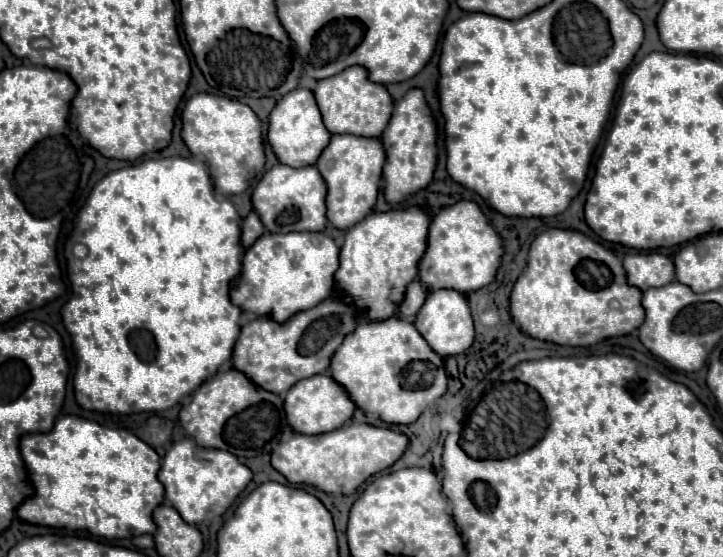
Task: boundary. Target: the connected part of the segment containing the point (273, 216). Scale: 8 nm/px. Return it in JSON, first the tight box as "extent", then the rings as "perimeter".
{"extent":[252,164,326,232],"perimeter":[[[284,164],[272,166],[252,192],[254,212],[260,216],[266,232],[320,232],[326,226],[326,184],[316,166],[290,168]]]}

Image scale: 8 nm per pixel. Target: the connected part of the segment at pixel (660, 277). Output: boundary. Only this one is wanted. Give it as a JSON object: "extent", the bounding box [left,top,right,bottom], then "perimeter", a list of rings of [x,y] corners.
{"extent":[624,252,674,292],"perimeter":[[[638,252],[624,258],[624,270],[628,284],[646,292],[648,288],[660,288],[674,280],[672,258],[660,252]]]}

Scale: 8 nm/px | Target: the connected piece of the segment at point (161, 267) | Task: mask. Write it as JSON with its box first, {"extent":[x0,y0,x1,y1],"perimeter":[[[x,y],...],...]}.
{"extent":[62,156,242,414],"perimeter":[[[172,156],[156,160],[144,159],[110,172],[104,176],[90,192],[86,204],[80,208],[76,216],[76,226],[72,230],[74,242],[82,242],[88,248],[88,256],[84,260],[70,258],[68,260],[68,280],[72,288],[72,300],[64,306],[62,322],[72,336],[74,354],[76,354],[76,374],[74,374],[74,398],[84,410],[92,412],[110,412],[110,414],[134,414],[134,412],[152,412],[152,410],[168,410],[182,396],[194,392],[206,378],[214,376],[216,370],[230,360],[232,346],[240,334],[238,318],[242,310],[230,302],[228,284],[232,278],[240,274],[242,260],[242,244],[240,244],[240,216],[232,202],[222,200],[214,194],[212,180],[206,172],[204,162],[194,156],[184,158]]]}

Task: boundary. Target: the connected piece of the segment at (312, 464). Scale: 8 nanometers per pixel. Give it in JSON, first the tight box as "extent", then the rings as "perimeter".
{"extent":[270,424,408,496],"perimeter":[[[350,424],[318,436],[304,436],[287,425],[271,440],[288,440],[280,444],[270,462],[290,484],[308,484],[326,494],[344,496],[354,494],[358,486],[376,472],[390,468],[408,446],[404,434],[368,424]]]}

